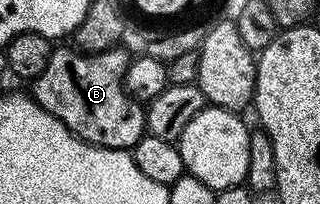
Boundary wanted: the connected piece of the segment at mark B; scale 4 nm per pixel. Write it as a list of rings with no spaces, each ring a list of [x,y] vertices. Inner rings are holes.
[[[117,45],[108,51],[94,51],[85,53],[71,46],[57,46],[50,57],[50,65],[42,69],[42,73],[31,84],[31,98],[42,109],[46,109],[55,119],[61,119],[68,130],[83,143],[90,143],[94,147],[109,147],[115,151],[128,151],[146,134],[148,117],[145,104],[133,99],[124,87],[126,69],[130,62],[130,55],[123,51],[123,46]]]

